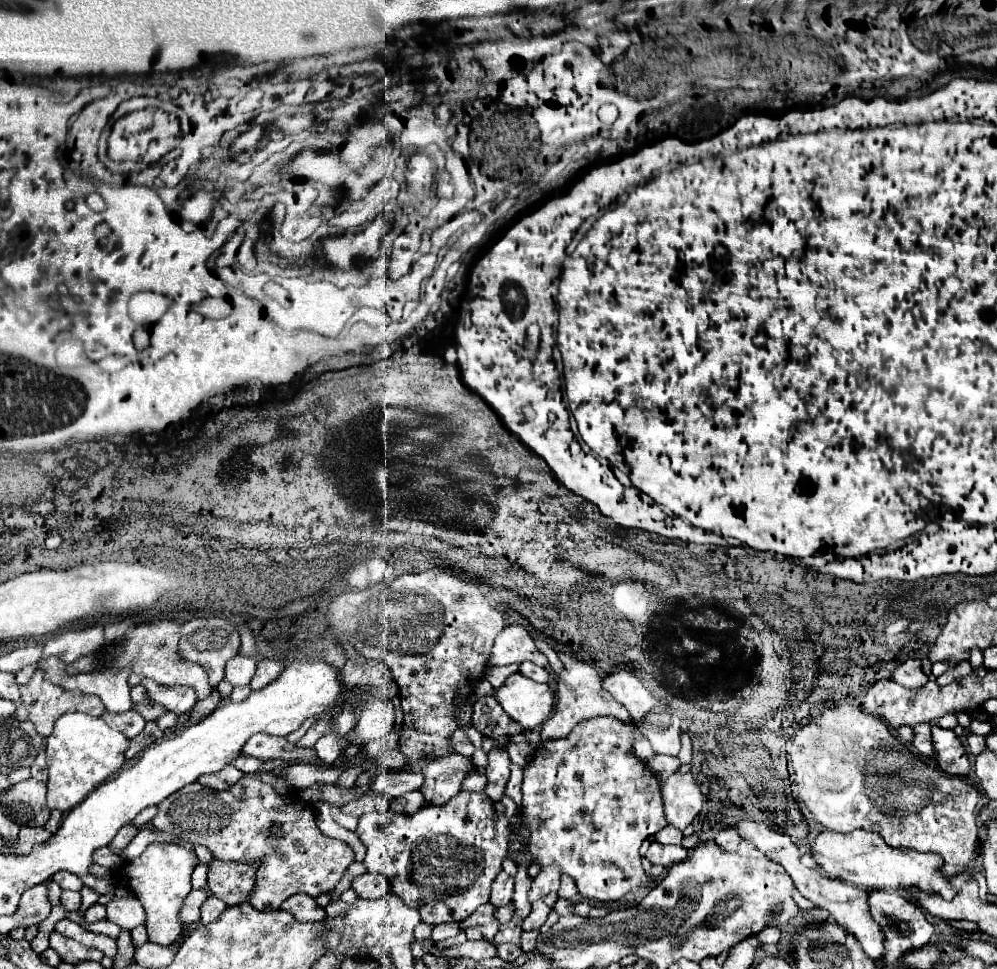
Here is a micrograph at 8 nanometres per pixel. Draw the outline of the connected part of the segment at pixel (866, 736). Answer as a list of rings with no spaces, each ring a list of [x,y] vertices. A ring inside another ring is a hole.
[[[830,703],[830,707],[824,707],[824,711],[818,711],[816,719],[806,719],[806,727],[802,727],[802,731],[798,731],[798,735],[794,735],[794,743],[790,743],[790,751],[786,751],[790,755],[786,755],[786,767],[790,773],[790,781],[792,783],[792,791],[796,801],[808,809],[808,813],[812,815],[812,819],[820,825],[824,825],[830,831],[838,831],[838,833],[852,833],[854,829],[868,829],[868,831],[876,831],[880,833],[886,843],[890,843],[890,847],[902,847],[902,849],[916,849],[916,851],[928,851],[928,853],[938,853],[944,863],[942,863],[942,873],[948,877],[958,875],[958,871],[966,871],[970,867],[970,863],[974,861],[976,853],[978,853],[978,823],[976,823],[976,807],[978,807],[978,799],[980,793],[978,789],[964,777],[958,775],[948,775],[936,767],[930,767],[920,755],[908,751],[896,735],[892,735],[892,731],[888,731],[888,725],[878,719],[878,715],[870,715],[864,713],[862,707],[854,707],[854,703]]]

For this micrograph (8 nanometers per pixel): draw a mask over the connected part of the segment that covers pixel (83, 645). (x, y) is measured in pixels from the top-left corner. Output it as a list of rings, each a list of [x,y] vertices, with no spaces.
[[[94,625],[82,631],[64,631],[42,645],[42,657],[50,659],[58,657],[64,663],[74,663],[80,657],[96,653],[104,645],[104,629],[102,625]]]

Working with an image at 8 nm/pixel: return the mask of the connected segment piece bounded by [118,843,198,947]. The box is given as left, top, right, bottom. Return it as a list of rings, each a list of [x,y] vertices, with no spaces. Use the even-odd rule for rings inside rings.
[[[152,843],[146,847],[146,851],[140,857],[120,867],[118,873],[124,879],[118,879],[118,885],[126,885],[126,883],[132,885],[132,891],[136,893],[138,901],[146,911],[148,941],[164,947],[178,941],[182,933],[180,909],[190,893],[190,877],[196,865],[198,865],[198,857],[186,847],[172,845],[172,843]]]

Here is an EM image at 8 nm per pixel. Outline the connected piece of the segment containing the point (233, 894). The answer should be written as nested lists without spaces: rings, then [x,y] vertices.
[[[212,861],[208,871],[208,889],[228,907],[248,903],[254,889],[258,863]]]

